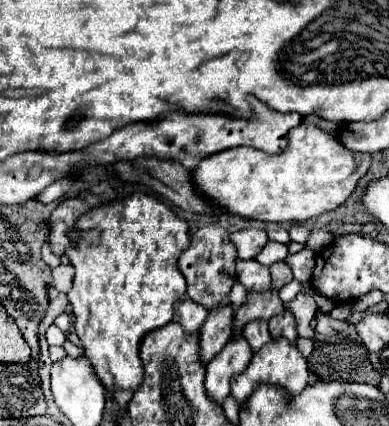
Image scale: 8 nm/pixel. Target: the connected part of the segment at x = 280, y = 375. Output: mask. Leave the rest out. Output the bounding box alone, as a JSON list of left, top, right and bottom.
[232,337,308,405]

